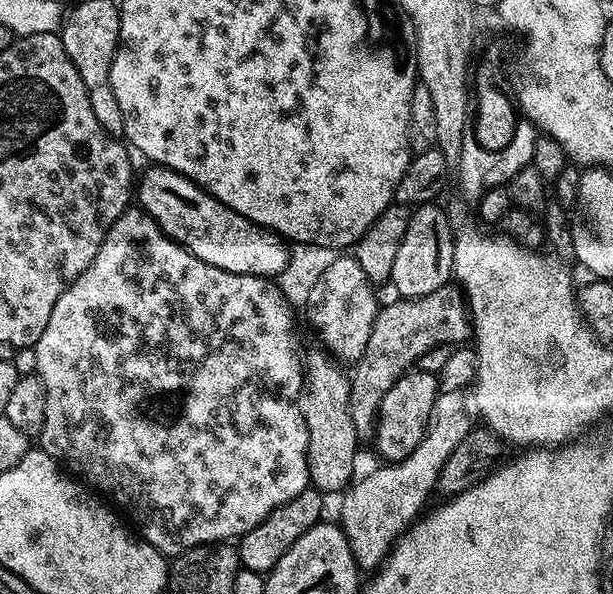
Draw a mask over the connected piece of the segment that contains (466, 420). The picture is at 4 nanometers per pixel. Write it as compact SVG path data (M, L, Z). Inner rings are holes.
M441 391L431 409L429 427L417 448L401 463L381 465L385 467L363 476L362 479L360 476L348 488L344 496L346 499L341 503L339 526L347 537L347 545L358 568L365 563L380 567L393 544L422 514L421 506L428 501L429 494L434 494L439 473L443 465L447 465L447 457L451 457L451 453L459 449L459 441L463 441L463 437L474 430L472 418L474 416L465 391Z

